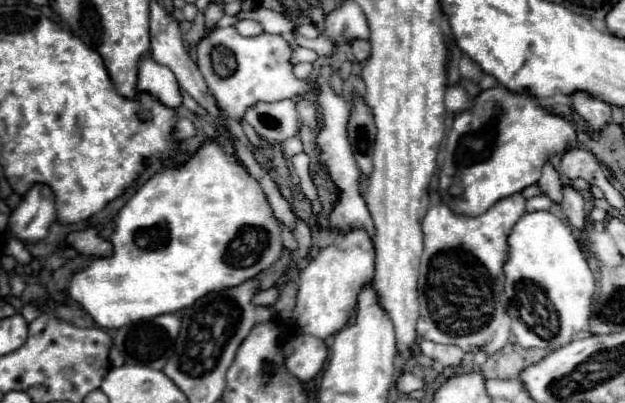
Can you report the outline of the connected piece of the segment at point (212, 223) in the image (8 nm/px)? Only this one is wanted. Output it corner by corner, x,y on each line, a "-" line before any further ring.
215,141
199,147
199,151
181,167
171,167
171,169
163,169
157,175
153,175
147,183
143,183
133,197
119,209
119,213
115,215
113,221
113,231
109,235
109,241
113,245
113,253
109,257
95,257
85,269
81,269
79,273
75,273
71,277
69,289
67,293
93,317
93,321
103,327
103,329
119,329
127,323
135,323
139,319
151,319
163,313
175,313
179,309
185,309
189,305
193,305
199,297
211,293
211,291
221,291
221,289
229,289
235,287
239,283
243,283
245,279
251,279
255,275
259,275
263,269
267,269
269,265
273,265
283,249
281,243
281,229
279,229
279,221
275,219
271,207
263,207
263,197
265,193
261,191
259,183
247,173
247,169
237,161
237,157
227,155

